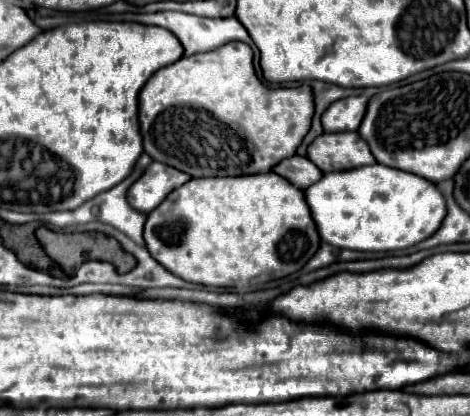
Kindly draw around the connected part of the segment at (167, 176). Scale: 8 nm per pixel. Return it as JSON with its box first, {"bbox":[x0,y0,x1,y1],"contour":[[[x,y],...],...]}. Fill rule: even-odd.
{"bbox":[127,161,191,213],"contour":[[[153,161],[145,175],[137,179],[127,195],[131,195],[131,205],[139,207],[143,213],[151,213],[155,207],[161,205],[161,201],[177,187],[187,183],[191,177],[175,167],[167,167],[163,163]]]}

